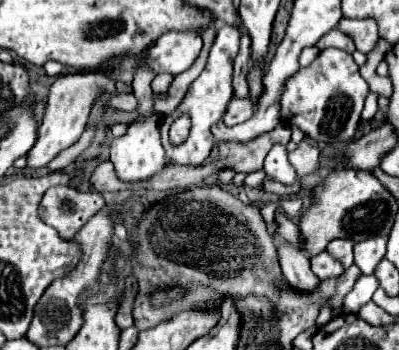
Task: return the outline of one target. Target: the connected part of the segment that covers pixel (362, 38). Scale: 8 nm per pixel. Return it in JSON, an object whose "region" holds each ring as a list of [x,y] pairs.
{"region":[[[343,18],[337,26],[339,30],[343,30],[345,34],[349,34],[353,38],[353,42],[357,44],[357,50],[367,54],[377,46],[379,40],[379,32],[377,32],[377,24],[373,20],[349,20]]]}

